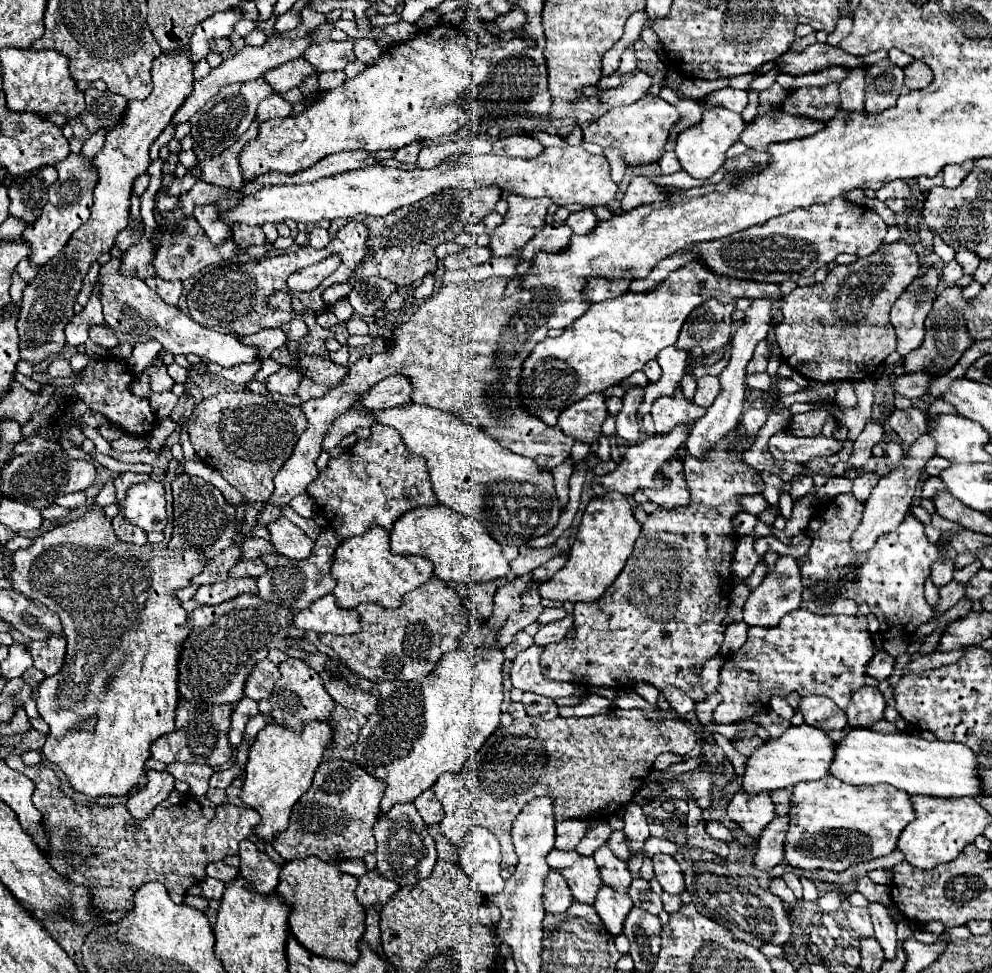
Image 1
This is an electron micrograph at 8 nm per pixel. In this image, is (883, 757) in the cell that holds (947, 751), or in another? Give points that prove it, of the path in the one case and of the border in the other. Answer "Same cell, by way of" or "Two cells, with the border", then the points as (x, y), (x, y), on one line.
Same cell, by way of (916, 757)

